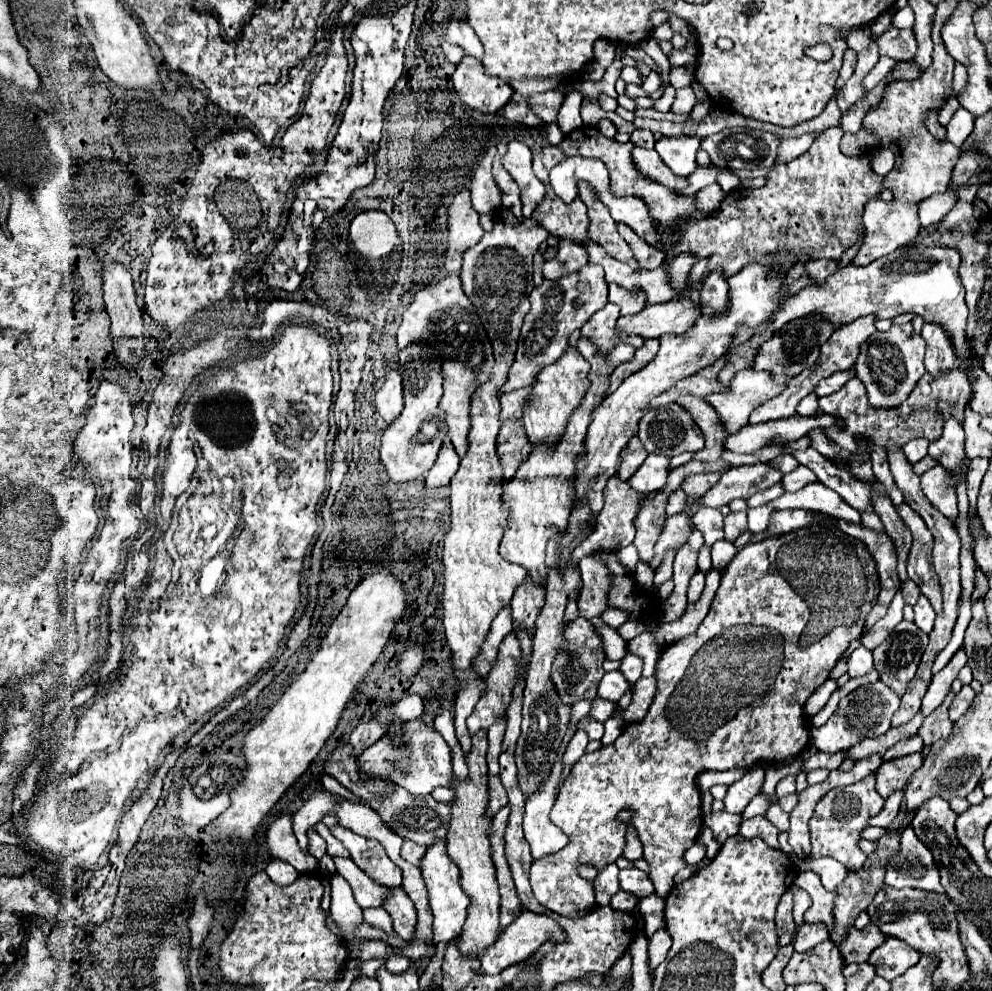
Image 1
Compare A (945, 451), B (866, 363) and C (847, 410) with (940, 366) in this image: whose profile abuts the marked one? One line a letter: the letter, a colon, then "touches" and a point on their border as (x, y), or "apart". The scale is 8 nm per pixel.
A: apart
B: touches (924, 352)
C: touches (939, 374)

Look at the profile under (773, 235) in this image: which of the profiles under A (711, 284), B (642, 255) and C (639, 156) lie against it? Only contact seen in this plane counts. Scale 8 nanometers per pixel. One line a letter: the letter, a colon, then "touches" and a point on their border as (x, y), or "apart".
A: touches (718, 270)
B: touches (661, 252)
C: touches (648, 176)

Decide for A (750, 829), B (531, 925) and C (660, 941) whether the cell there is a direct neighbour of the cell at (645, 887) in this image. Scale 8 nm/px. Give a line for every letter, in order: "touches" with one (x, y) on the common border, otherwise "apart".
A: apart
B: apart
C: apart

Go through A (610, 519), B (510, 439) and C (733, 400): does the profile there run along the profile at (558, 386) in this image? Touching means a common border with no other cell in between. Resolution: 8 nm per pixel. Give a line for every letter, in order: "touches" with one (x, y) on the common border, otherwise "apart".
A: apart
B: touches (526, 434)
C: apart

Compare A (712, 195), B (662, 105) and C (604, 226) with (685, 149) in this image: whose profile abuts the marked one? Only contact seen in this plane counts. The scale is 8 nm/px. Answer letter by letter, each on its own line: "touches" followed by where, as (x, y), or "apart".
A: apart
B: apart
C: apart

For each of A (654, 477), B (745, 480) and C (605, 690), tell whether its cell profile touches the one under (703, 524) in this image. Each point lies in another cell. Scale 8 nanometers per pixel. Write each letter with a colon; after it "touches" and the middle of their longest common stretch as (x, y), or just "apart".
A: apart
B: touches (705, 506)
C: apart

